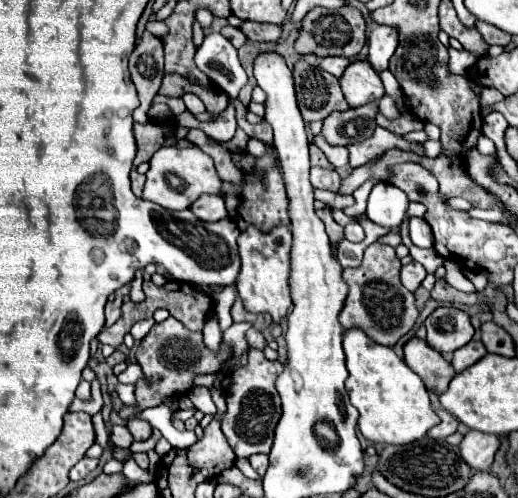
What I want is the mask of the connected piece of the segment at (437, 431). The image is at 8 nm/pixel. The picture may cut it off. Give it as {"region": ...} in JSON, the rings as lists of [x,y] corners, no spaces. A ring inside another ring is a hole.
{"region":[[[440,409],[440,411],[436,411],[436,413],[438,413],[438,417],[440,417],[442,421],[428,431],[428,437],[432,437],[432,439],[446,439],[448,435],[452,435],[452,433],[458,429],[456,417],[450,415],[446,409]]]}

